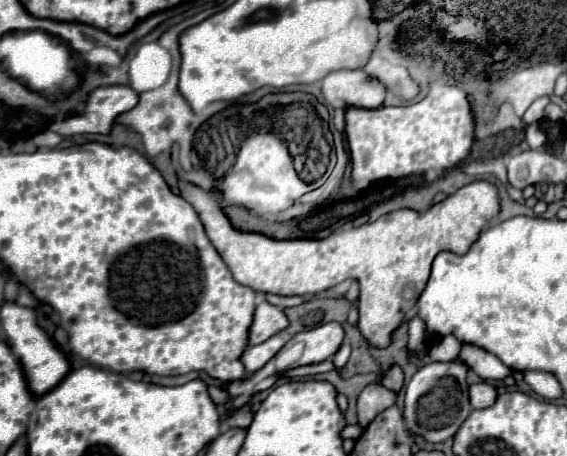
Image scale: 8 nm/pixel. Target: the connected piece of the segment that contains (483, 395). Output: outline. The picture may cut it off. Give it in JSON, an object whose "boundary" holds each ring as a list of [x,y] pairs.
{"boundary":[[[481,381],[475,385],[469,385],[469,401],[471,401],[473,409],[483,409],[483,407],[491,405],[491,401],[495,401],[495,397],[497,397],[497,391],[489,383]]]}

